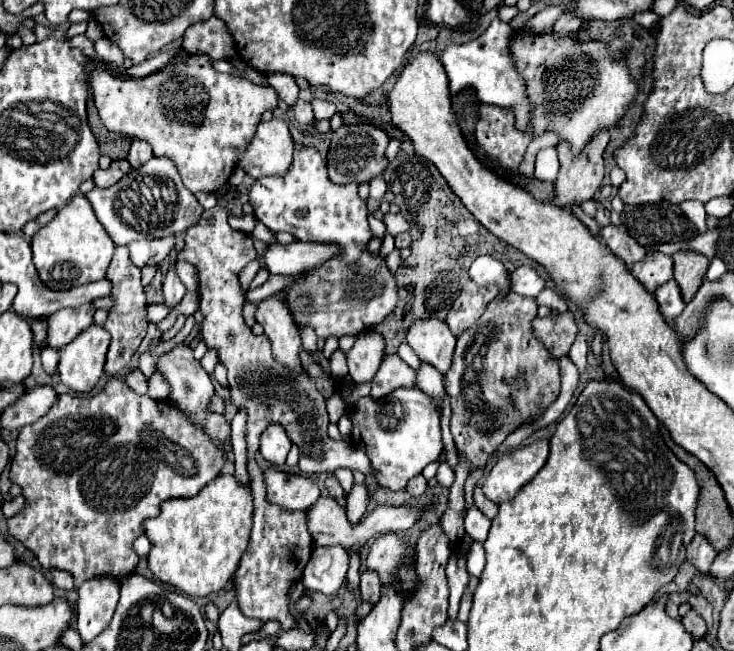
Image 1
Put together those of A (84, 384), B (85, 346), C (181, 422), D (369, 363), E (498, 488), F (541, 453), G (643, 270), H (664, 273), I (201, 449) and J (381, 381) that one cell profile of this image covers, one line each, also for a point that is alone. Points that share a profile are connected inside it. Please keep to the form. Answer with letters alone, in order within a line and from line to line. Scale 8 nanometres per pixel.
A B
C I
D
E F
G H
J

